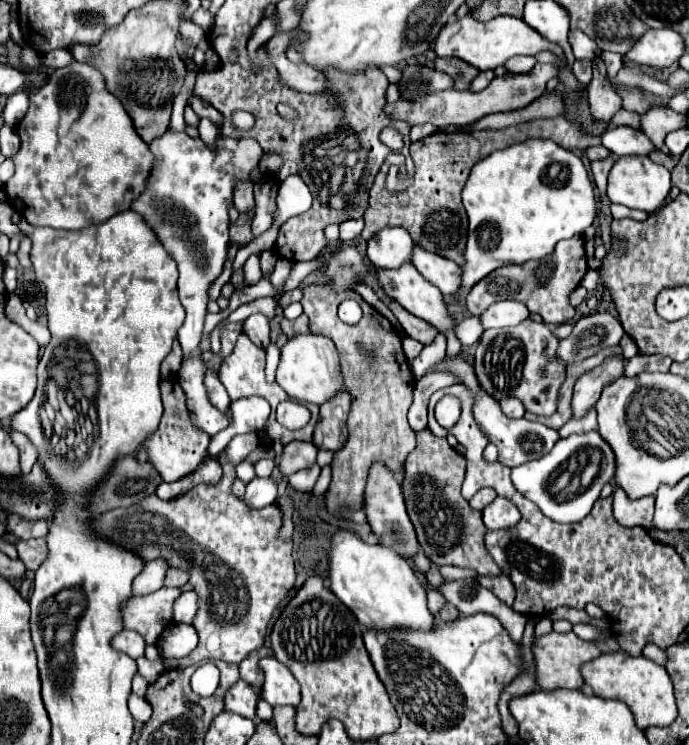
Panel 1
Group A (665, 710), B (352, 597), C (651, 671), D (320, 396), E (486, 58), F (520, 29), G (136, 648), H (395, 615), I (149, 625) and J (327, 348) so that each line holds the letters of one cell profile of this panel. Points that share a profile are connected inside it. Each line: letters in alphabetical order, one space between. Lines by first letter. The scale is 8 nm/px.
A C
B H
D J
E F
G
I

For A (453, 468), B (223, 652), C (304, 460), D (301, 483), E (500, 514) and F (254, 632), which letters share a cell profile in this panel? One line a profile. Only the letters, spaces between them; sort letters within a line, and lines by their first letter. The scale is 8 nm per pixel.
A
B F
C
D
E

